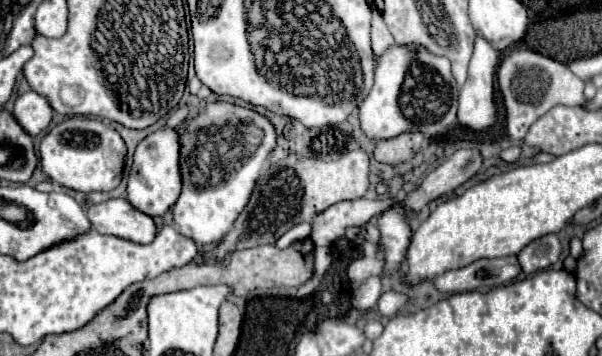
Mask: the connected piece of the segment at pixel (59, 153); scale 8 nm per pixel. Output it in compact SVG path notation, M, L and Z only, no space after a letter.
M73 116L49 130L49 134L39 144L39 160L41 170L53 182L69 190L79 192L95 192L95 190L113 190L121 182L123 162L125 162L125 142L119 132L113 128L113 146L111 146L111 126L107 126L99 118Z

